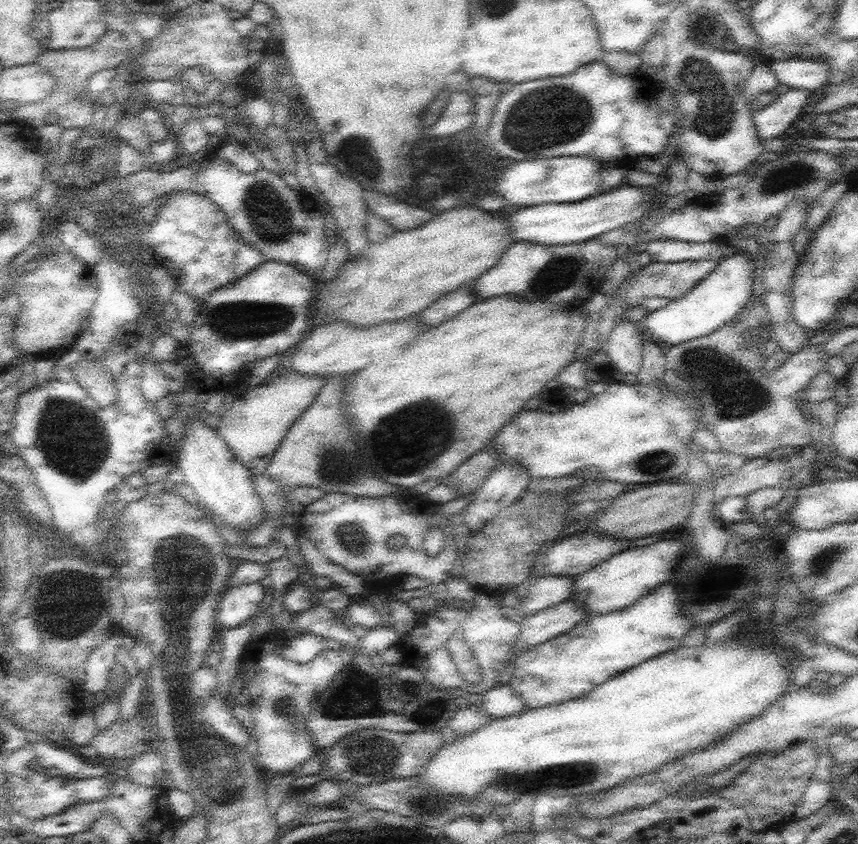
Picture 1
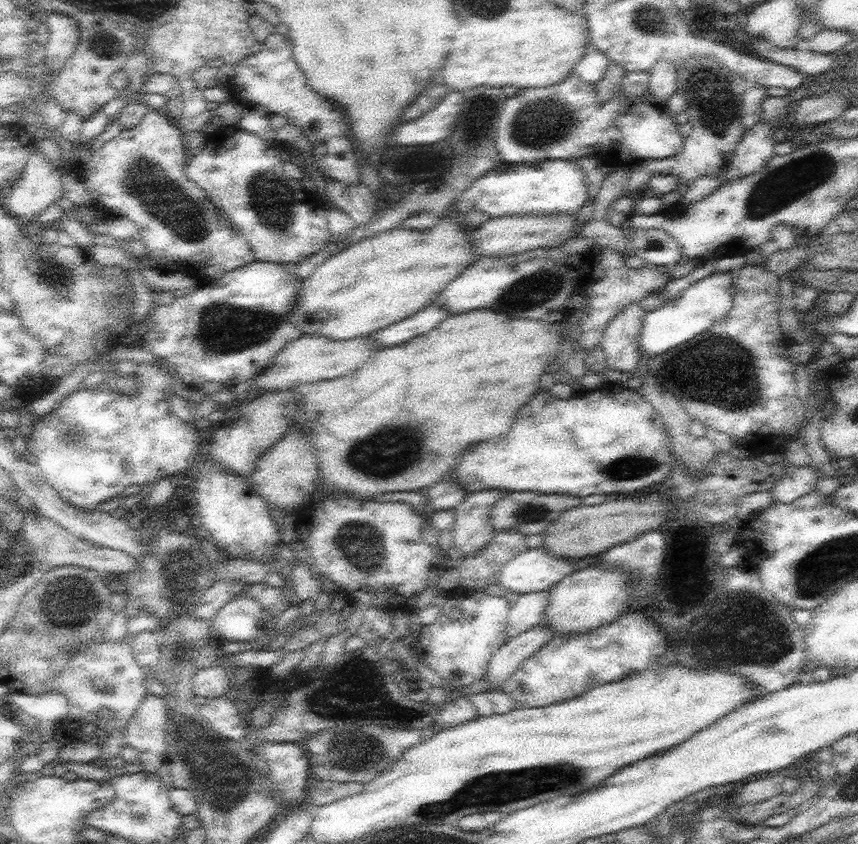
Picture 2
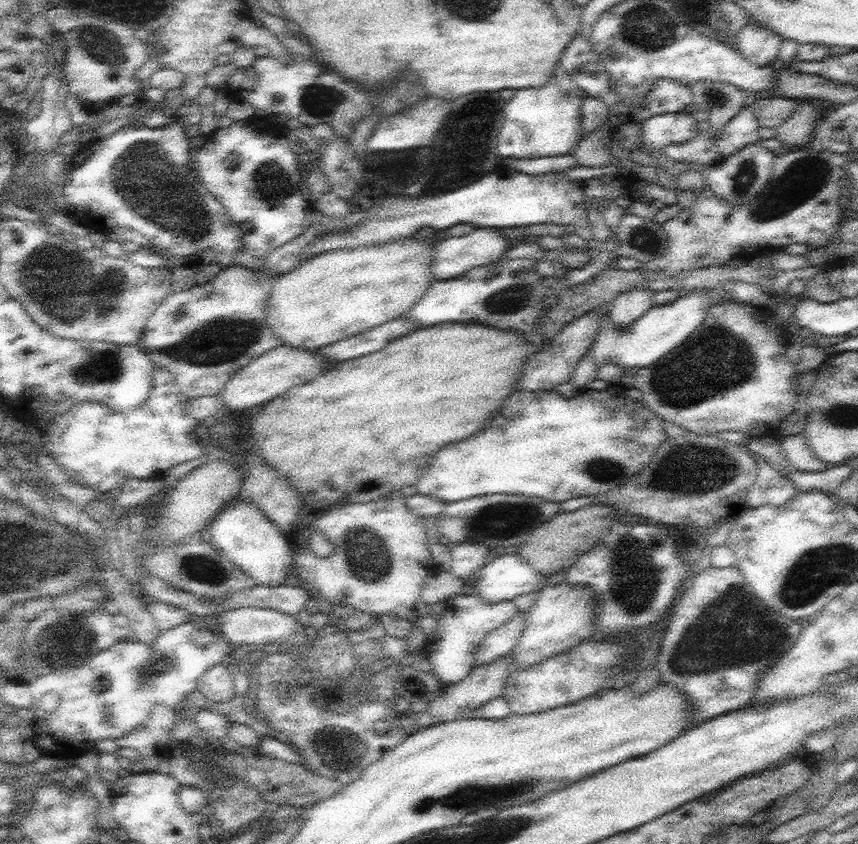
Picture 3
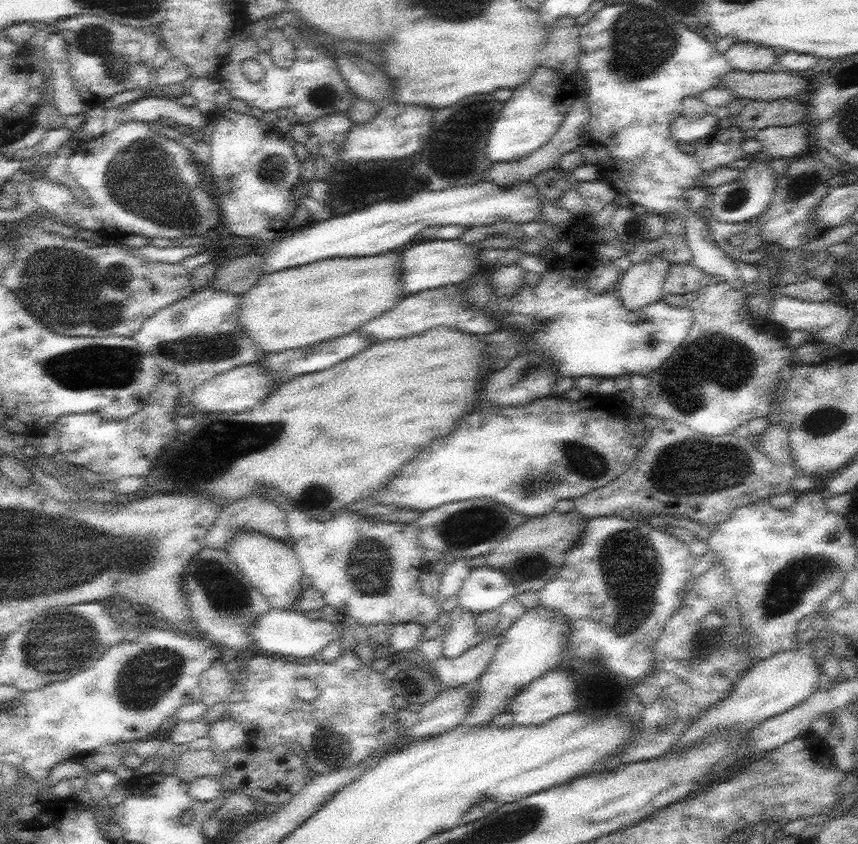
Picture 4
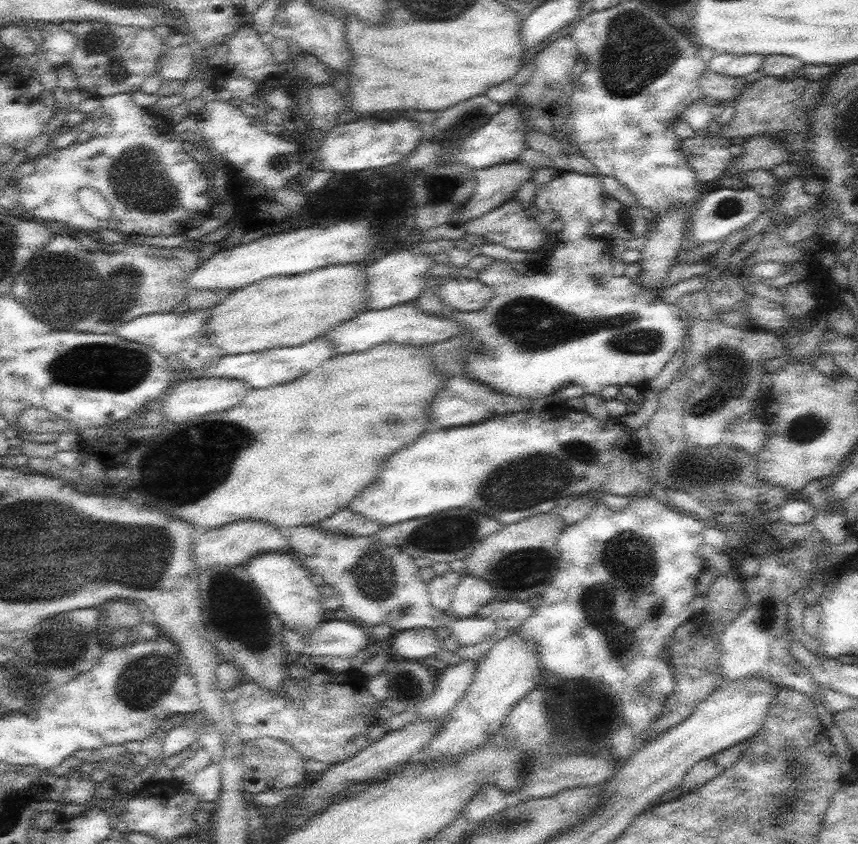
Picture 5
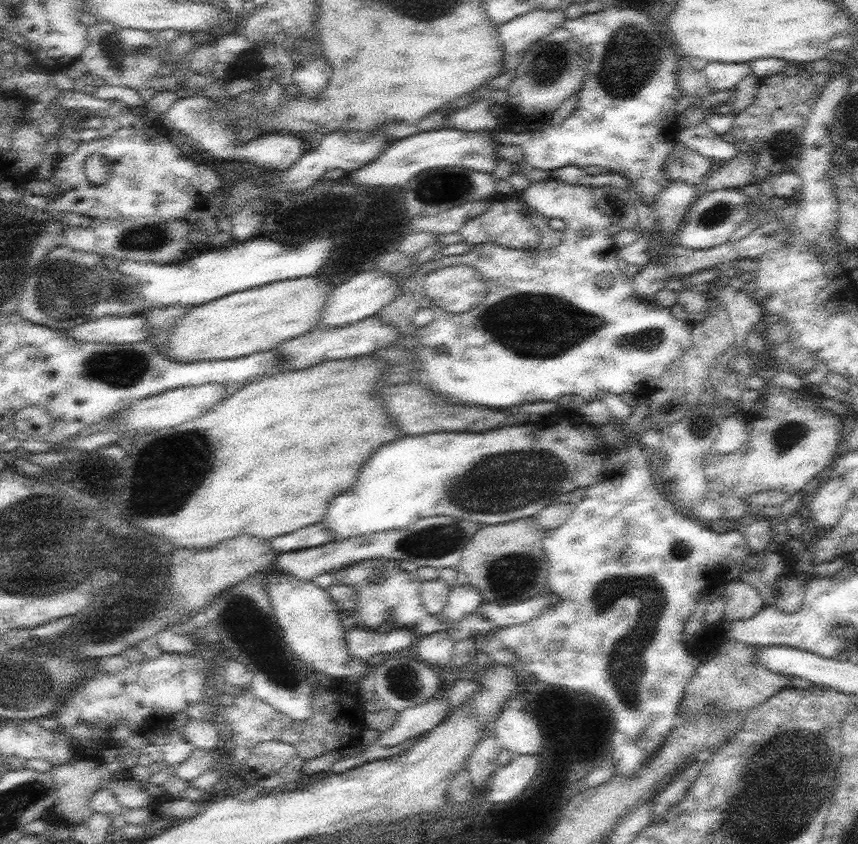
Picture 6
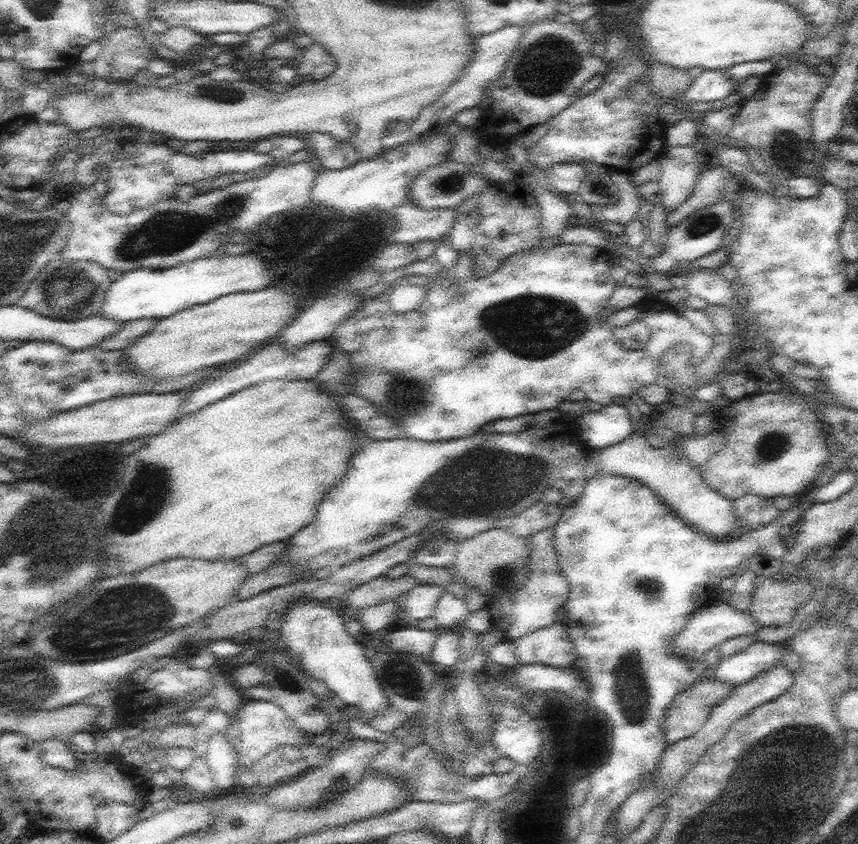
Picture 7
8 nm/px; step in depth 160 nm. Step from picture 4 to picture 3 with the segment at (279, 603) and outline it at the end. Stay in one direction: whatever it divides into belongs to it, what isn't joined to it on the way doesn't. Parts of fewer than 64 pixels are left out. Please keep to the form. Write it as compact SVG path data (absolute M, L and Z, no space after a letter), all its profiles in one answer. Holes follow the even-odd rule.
M238 494L220 511L220 516L212 520L206 538L237 567L252 576L258 585L275 587L283 585L294 568L295 556L288 536L280 532L272 520L268 520L268 516L256 503L242 500Z

